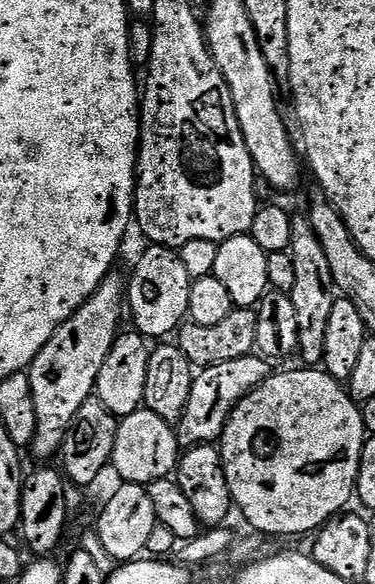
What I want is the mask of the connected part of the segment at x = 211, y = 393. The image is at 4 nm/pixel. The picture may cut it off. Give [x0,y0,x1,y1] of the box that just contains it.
[177,355,271,450]

